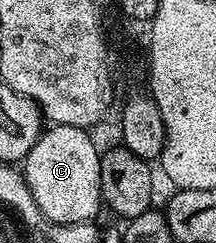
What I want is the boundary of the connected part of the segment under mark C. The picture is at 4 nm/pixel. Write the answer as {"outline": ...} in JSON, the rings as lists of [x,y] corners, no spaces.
{"outline":[[[55,125],[42,129],[39,140],[33,145],[31,152],[27,152],[23,163],[23,173],[27,180],[27,188],[31,188],[31,196],[35,196],[35,204],[46,223],[66,226],[76,222],[91,222],[98,217],[96,214],[103,210],[101,155],[102,151],[91,142],[88,130]]]}

